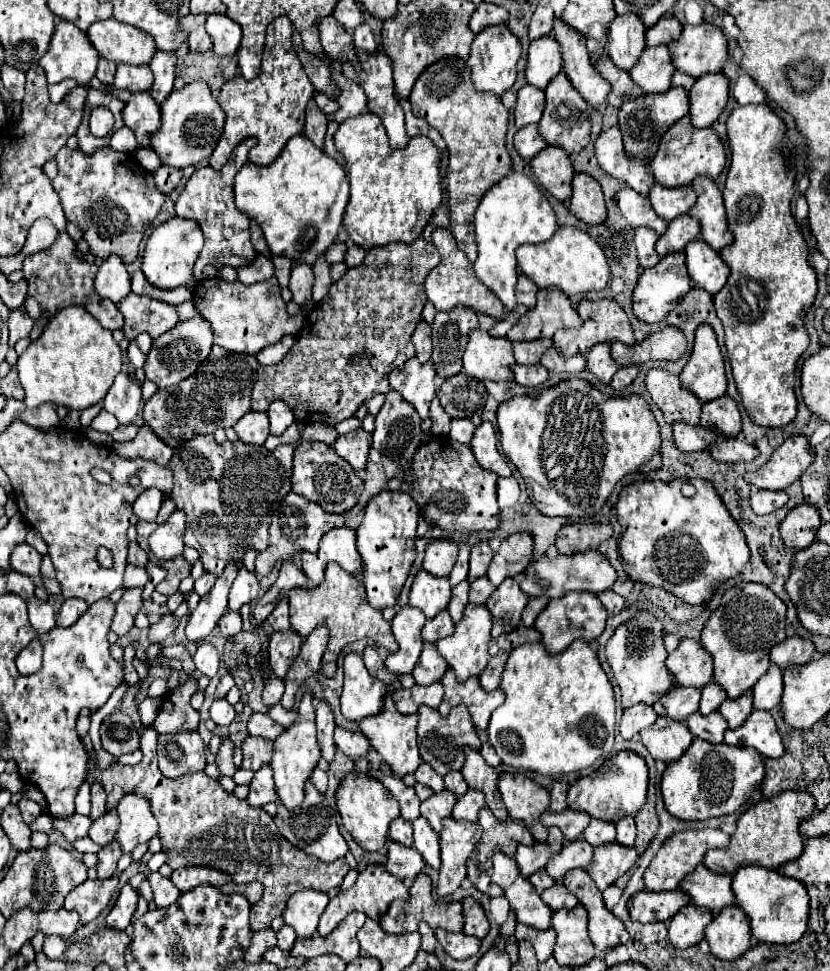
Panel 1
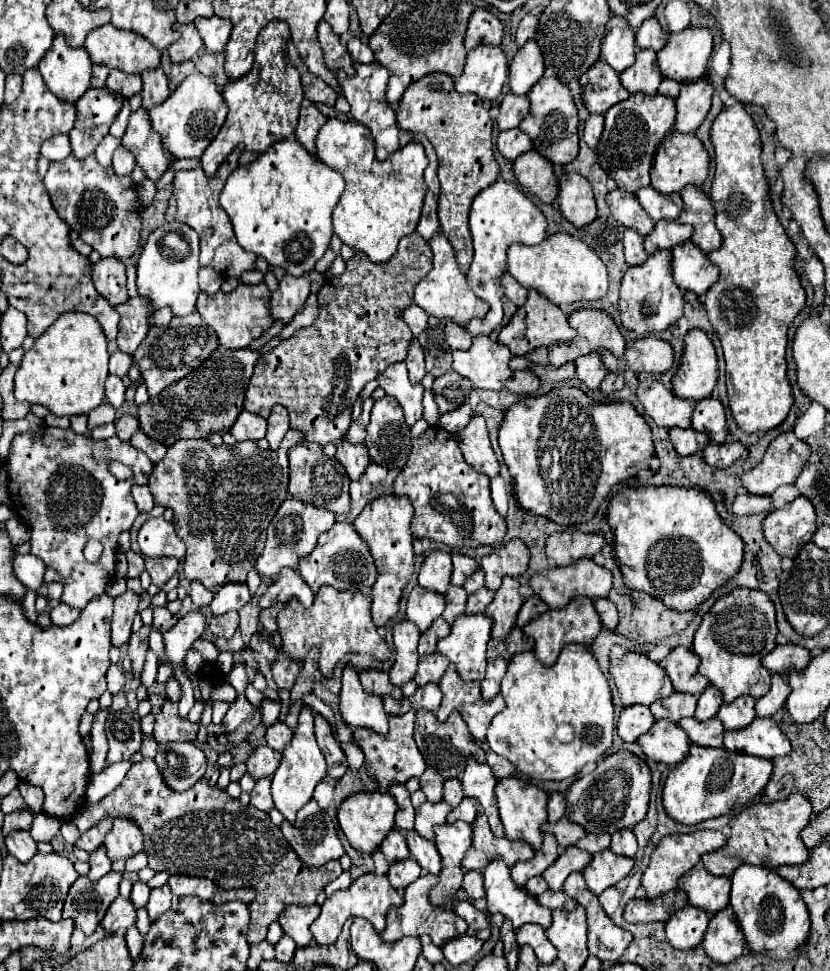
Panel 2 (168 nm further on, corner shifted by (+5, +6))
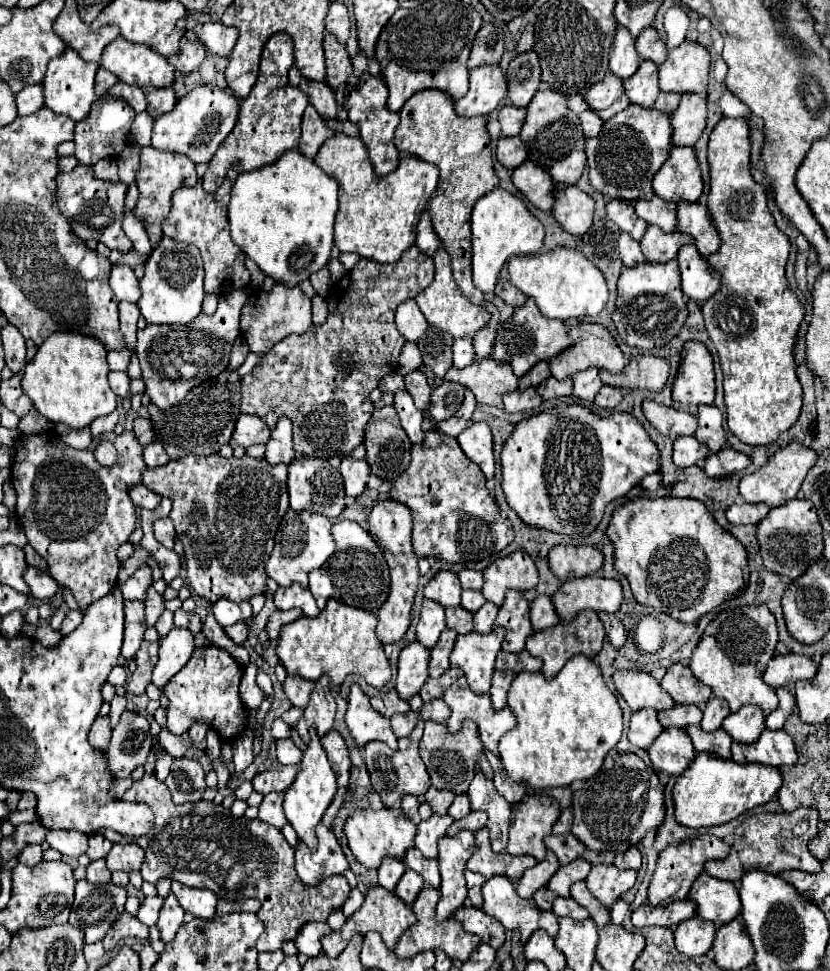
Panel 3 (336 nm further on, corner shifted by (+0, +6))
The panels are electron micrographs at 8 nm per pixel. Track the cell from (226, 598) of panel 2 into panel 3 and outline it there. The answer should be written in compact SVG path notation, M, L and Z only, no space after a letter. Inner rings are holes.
M218 600L212 606L212 612L222 628L232 626L236 622L246 622L252 616L250 602L232 602L232 600Z

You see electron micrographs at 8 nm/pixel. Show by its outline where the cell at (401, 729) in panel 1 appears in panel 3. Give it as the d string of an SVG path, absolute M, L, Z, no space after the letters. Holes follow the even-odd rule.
M418 720L414 732L408 738L400 738L398 740L398 744L400 744L398 750L390 750L382 742L370 742L370 744L366 744L362 748L362 756L364 756L366 768L370 772L372 788L374 788L374 792L380 794L380 798L382 798L386 808L396 808L398 802L402 800L402 796L406 796L406 794L422 796L430 788L428 772L426 772L426 768L422 764L420 754L418 754L418 744L420 744L420 738L422 738L422 728L424 728L424 722Z

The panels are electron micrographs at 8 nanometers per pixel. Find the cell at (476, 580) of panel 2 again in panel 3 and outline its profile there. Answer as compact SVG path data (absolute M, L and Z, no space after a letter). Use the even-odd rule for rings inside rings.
M462 590L462 602L460 602L460 606L464 606L464 610L468 610L470 614L478 612L484 604L486 604L486 600L484 600L480 590Z

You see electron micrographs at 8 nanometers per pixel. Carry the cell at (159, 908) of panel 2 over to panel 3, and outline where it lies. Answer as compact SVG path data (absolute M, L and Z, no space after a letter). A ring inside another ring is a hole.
M170 894L166 900L164 900L164 906L160 910L160 920L158 920L158 930L160 930L160 940L164 944L172 942L178 928L184 924L184 910L180 908L178 900L174 898L174 894Z

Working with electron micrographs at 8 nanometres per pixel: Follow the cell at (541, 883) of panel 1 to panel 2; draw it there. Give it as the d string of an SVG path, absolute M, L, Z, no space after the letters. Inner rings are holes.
M533 876L527 884L525 884L525 888L527 888L527 892L529 894L533 894L533 896L539 896L541 892L545 892L549 886L545 884L545 880L543 880L543 876Z

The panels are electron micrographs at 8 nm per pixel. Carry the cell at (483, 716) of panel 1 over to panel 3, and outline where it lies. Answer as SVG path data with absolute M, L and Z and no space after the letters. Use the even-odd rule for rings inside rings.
M458 678L446 692L444 692L444 702L450 708L450 720L448 720L448 730L454 734L462 728L464 720L474 720L480 730L480 738L484 742L484 748L490 750L492 754L498 754L498 740L504 736L510 728L514 728L516 718L514 714L504 708L496 712L490 706L490 696L488 694L476 694L470 690L466 684L466 678Z

